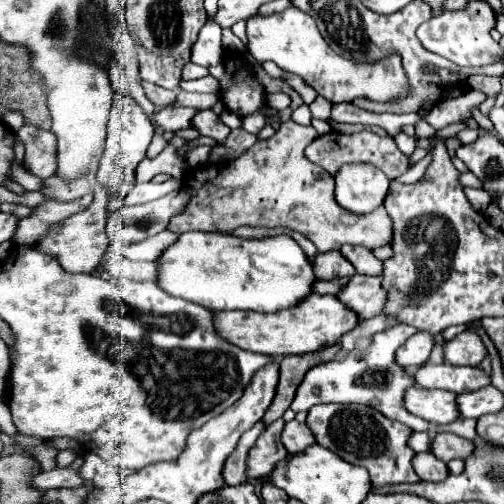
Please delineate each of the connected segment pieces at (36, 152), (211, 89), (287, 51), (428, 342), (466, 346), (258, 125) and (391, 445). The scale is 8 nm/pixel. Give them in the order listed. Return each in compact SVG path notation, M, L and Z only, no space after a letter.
M31 124L21 126L17 130L17 136L25 144L23 168L43 180L53 176L57 170L57 162L55 162L57 136L51 130L41 130Z
M207 75L198 80L185 81L182 80L180 84L181 88L191 93L215 93L220 90L219 81L213 76Z
M289 6L283 14L273 16L253 16L247 20L247 36L249 36L249 52L259 60L273 60L281 70L297 72L305 78L309 86L313 86L321 96L331 102L351 102L355 98L369 98L373 102L391 102L397 98L405 98L409 94L407 74L401 66L399 56L389 56L375 64L351 64L337 56L323 36L319 34L315 20L305 12Z
M417 332L415 336L411 336L411 340L407 340L407 344L403 344L395 352L395 362L405 370L409 368L415 370L427 362L431 348L433 348L433 336L427 332Z
M465 330L443 344L443 360L455 366L477 366L485 352L481 338L473 330Z
M261 112L251 114L251 116L245 116L245 120L243 120L243 128L247 132L251 132L251 134L259 134L265 124L267 124L267 120L265 120L265 116Z
M319 404L309 410L307 426L313 432L315 442L319 442L323 448L329 448L349 464L363 466L371 476L373 488L385 484L419 482L419 476L411 464L415 452L407 444L413 430L405 424L389 420L363 404Z

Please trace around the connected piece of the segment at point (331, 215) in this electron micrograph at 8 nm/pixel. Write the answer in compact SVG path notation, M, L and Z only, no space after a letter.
M287 120L285 124L281 124L281 128L275 132L273 138L259 140L237 160L191 170L183 178L183 186L189 190L189 202L185 210L181 210L179 214L171 218L167 230L181 234L187 230L233 232L235 228L245 226L245 224L267 226L267 228L283 226L283 228L297 230L303 236L307 236L317 246L319 252L339 250L343 244L359 244L371 250L383 244L391 244L391 220L387 212L383 212L383 206L375 208L375 212L369 212L365 216L351 216L351 212L343 212L343 208L335 204L333 176L305 158L305 148L311 140L315 140L315 136L317 132L313 126L299 126L293 120Z

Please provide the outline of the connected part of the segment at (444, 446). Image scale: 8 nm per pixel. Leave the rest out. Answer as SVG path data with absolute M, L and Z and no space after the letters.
M445 432L445 434L435 434L431 452L443 462L449 462L453 458L467 460L475 452L475 444L471 440L459 438L457 434L447 434Z

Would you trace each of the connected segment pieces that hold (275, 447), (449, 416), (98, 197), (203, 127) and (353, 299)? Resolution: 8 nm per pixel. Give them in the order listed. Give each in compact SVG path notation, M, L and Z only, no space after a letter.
M275 420L273 424L265 426L265 430L259 434L255 446L247 454L247 478L249 480L261 480L271 472L271 468L287 456L287 450L283 448L279 434L283 428L283 420Z
M411 386L405 392L403 404L407 412L435 424L449 424L451 420L457 420L457 408L455 408L455 396L447 390L425 390Z
M95 186L93 196L95 198L87 210L83 210L75 216L69 216L61 224L53 226L53 230L47 234L47 238L37 244L39 250L55 256L59 260L61 268L71 274L91 274L99 266L99 262L103 260L103 256L107 252L109 238L105 234L105 222L107 222L105 206L109 200L109 192L105 186Z
M199 110L199 112L195 114L195 124L193 124L193 126L195 126L203 136L215 138L219 144L225 144L227 136L229 136L229 132L231 132L231 128L227 128L227 126L221 122L219 114L215 114L213 110Z
M355 274L345 286L341 286L337 298L347 304L347 308L353 310L359 320L381 314L385 304L385 292L381 288L379 276Z

